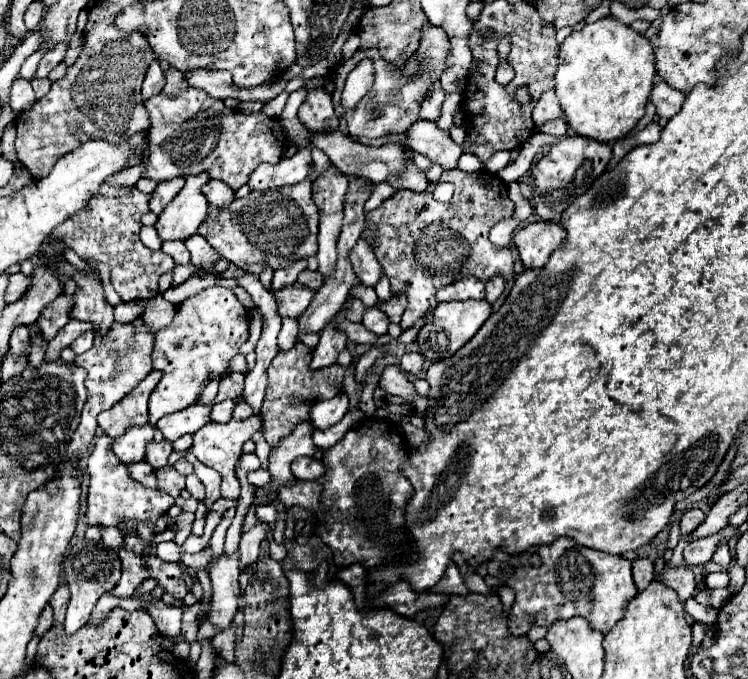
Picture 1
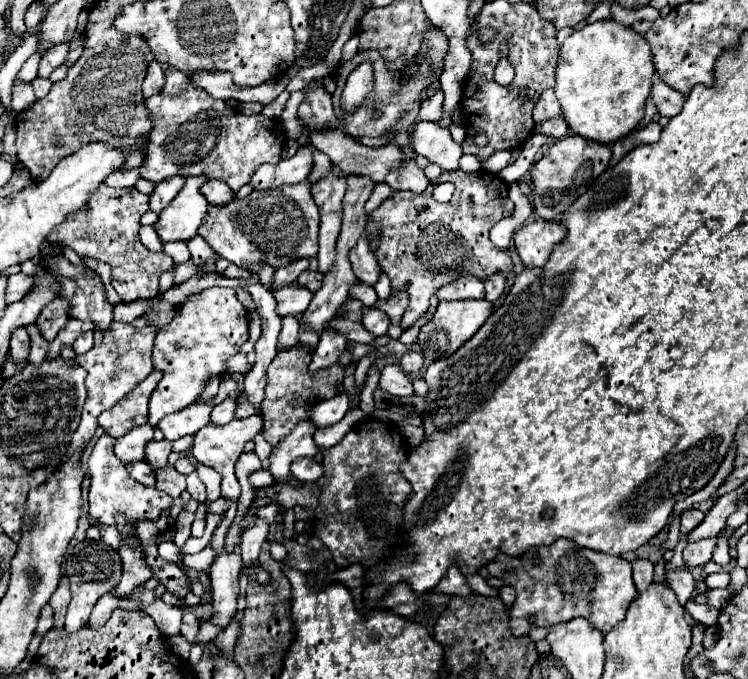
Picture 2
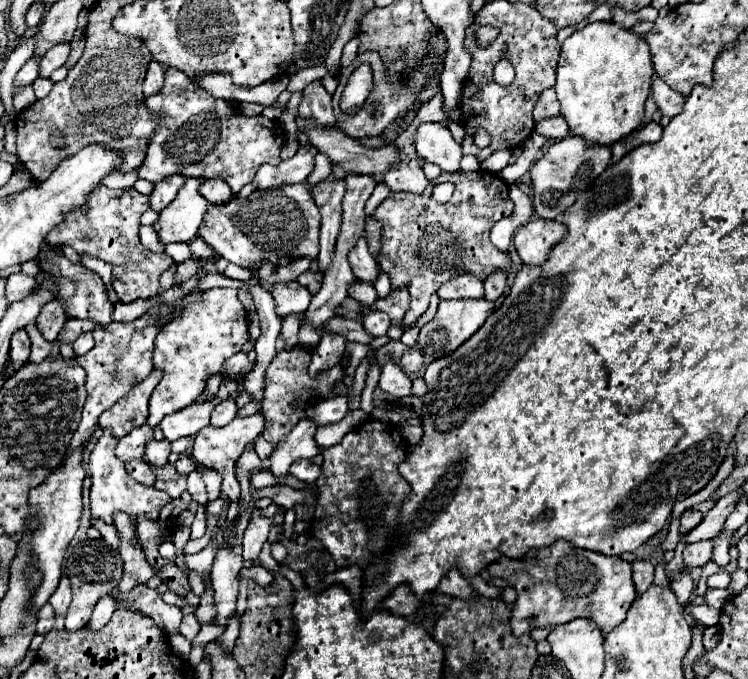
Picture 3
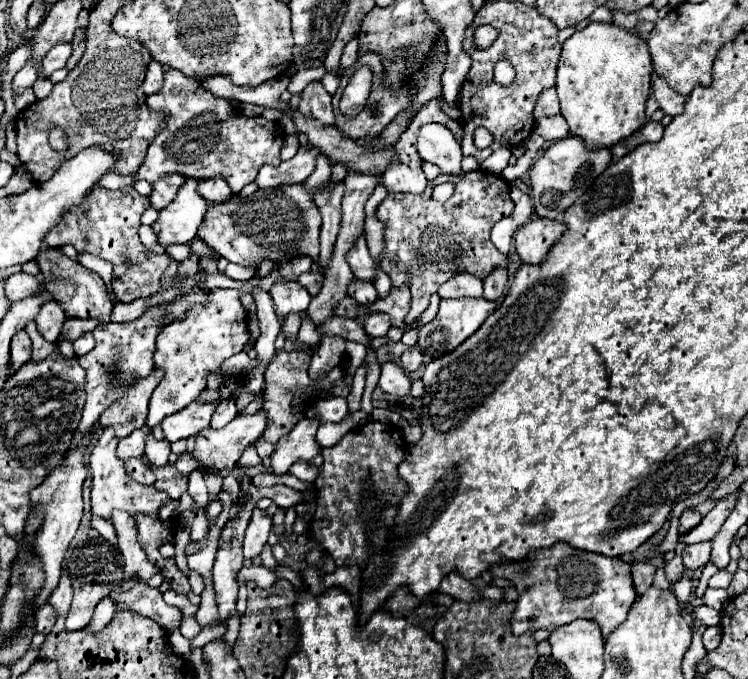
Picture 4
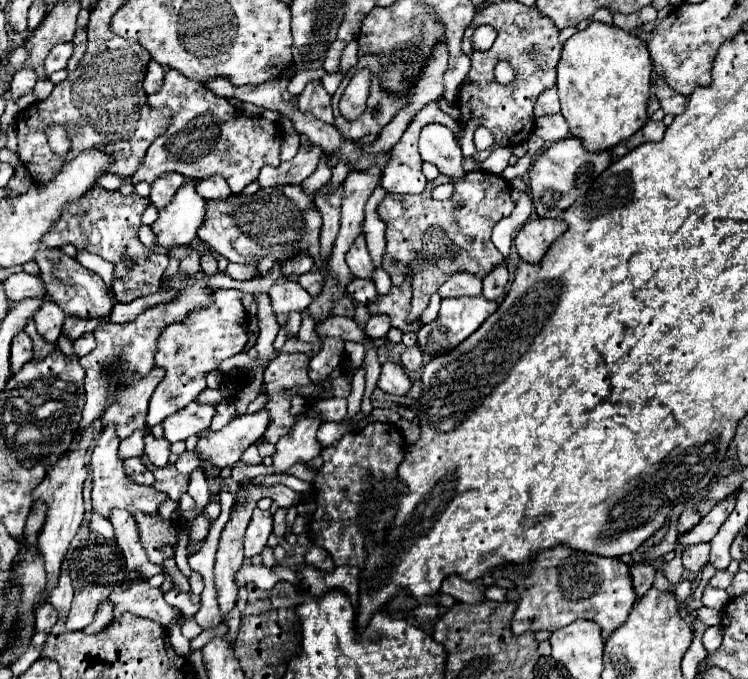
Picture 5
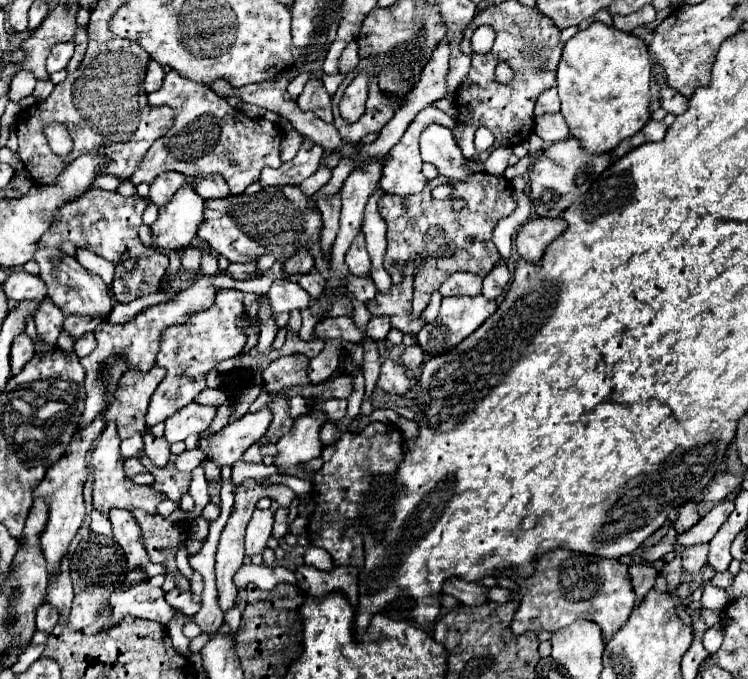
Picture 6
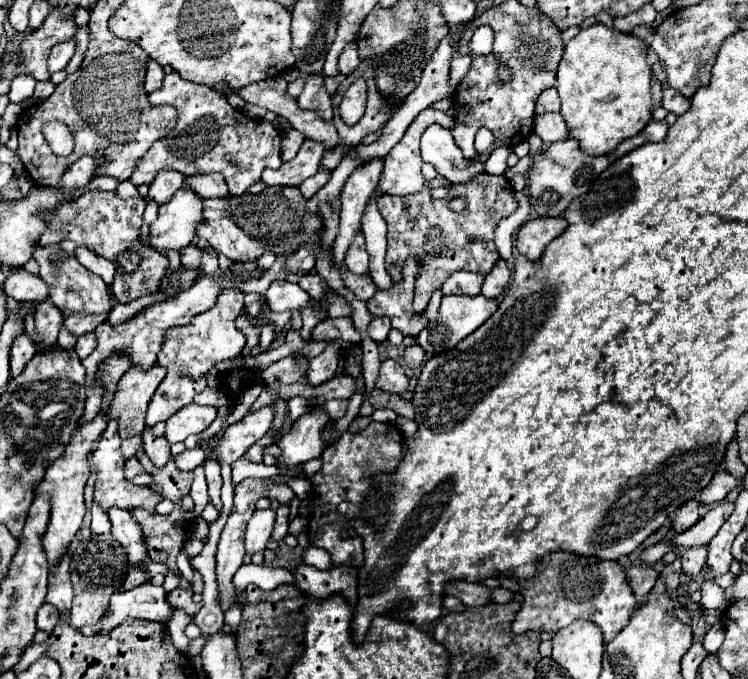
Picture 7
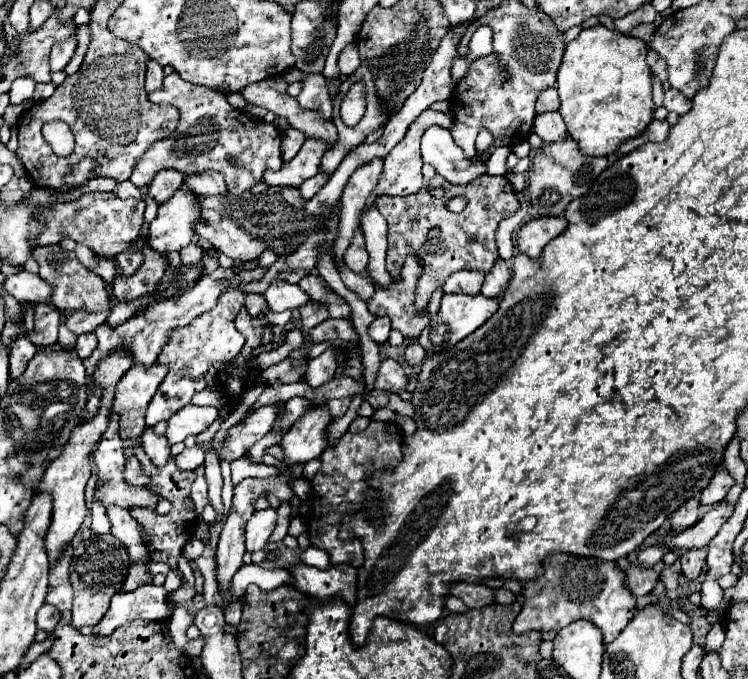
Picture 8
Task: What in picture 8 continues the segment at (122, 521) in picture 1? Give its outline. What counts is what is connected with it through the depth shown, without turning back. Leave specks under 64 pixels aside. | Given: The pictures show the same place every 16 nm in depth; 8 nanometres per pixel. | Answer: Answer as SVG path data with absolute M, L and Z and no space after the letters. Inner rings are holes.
M110 420L106 432L102 434L102 438L98 440L96 444L96 450L92 454L92 462L98 470L98 484L96 484L96 498L98 502L108 508L108 506L122 506L122 508L148 508L148 510L154 510L156 504L160 502L160 496L154 494L152 490L148 490L146 486L132 486L128 484L124 478L122 478L122 470L124 470L124 454L120 452L120 444L122 444L122 438L118 436L118 424L116 420Z

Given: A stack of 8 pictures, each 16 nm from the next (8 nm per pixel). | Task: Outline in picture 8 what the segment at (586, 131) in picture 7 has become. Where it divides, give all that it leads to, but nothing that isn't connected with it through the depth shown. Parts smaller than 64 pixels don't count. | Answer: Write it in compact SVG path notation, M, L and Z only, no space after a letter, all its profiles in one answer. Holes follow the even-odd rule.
M596 24L588 30L582 30L572 42L566 44L562 64L558 68L558 94L560 94L560 114L568 126L570 138L580 144L580 150L588 156L608 156L624 140L638 136L650 122L654 114L652 102L652 72L646 64L648 46L634 36L626 36L618 30L608 30L602 24Z

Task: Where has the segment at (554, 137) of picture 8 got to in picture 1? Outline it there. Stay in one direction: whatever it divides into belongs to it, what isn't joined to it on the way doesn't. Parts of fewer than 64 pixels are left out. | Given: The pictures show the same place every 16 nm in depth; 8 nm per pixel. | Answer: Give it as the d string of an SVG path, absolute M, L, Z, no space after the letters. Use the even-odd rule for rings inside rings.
M552 120L552 122L546 122L544 126L540 126L538 132L544 132L544 134L552 134L552 136L562 138L568 132L568 128L566 128L566 122L564 120Z

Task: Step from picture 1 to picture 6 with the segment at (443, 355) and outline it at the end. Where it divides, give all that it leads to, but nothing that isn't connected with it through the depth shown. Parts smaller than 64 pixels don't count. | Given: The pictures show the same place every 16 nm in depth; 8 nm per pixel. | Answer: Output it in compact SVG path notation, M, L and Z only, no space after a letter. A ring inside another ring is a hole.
M456 296L456 298L442 298L442 306L440 306L440 314L434 322L426 324L420 332L418 332L418 346L424 350L426 356L438 356L444 354L452 348L456 348L464 338L468 338L474 330L478 330L484 320L494 314L498 308L498 304L494 300L486 300L484 296Z

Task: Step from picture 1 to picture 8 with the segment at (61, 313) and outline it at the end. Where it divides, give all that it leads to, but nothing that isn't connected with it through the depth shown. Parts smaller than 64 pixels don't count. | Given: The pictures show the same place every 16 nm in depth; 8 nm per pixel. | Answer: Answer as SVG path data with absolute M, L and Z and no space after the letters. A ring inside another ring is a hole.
M38 304L34 312L34 334L28 336L36 346L52 346L58 338L58 328L60 328L60 310L52 304Z

